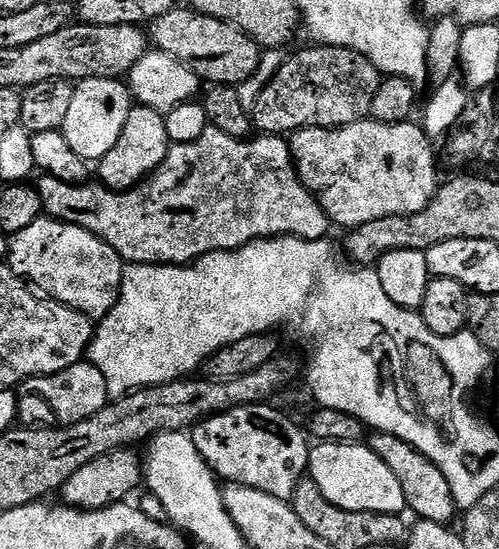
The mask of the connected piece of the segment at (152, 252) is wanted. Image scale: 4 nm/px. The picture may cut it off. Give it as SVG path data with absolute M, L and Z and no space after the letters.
M209 126L205 130L205 134L201 134L201 138L197 138L197 142L171 144L167 149L165 162L161 162L159 169L152 172L136 188L130 188L128 192L115 192L111 188L104 188L98 182L70 184L44 175L40 175L38 179L37 189L43 203L43 212L50 219L60 220L66 224L76 224L89 230L95 236L100 236L109 246L113 246L113 250L117 250L119 257L127 264L174 264L182 266L190 264L192 260L197 260L200 256L208 256L211 252L231 252L235 248L243 248L247 244L252 244L255 240L269 240L273 236L295 236L298 240L321 240L328 235L327 231L332 231L333 228L323 207L315 201L310 190L301 182L299 171L295 168L295 159L291 156L290 143L279 134L259 134L254 138L238 140L237 138L229 138L229 134Z

